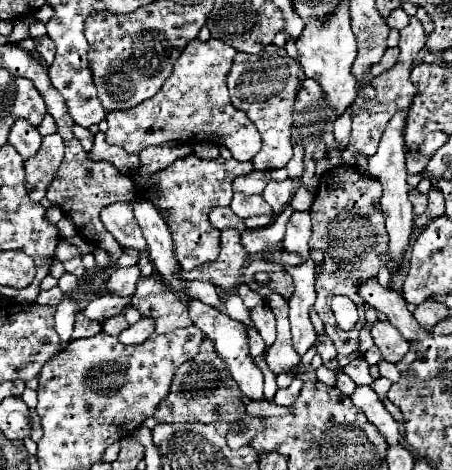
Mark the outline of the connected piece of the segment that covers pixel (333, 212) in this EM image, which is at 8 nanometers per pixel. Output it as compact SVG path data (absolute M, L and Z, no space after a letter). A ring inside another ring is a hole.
M339 165L323 173L315 201L309 209L313 219L313 235L309 239L309 247L311 251L323 251L325 255L325 259L317 265L321 273L317 273L315 279L315 311L325 323L325 331L337 349L339 367L345 367L359 357L359 331L365 325L365 303L359 297L357 285L363 283L363 279L371 279L371 275L377 275L381 267L387 267L389 271L397 271L399 267L399 263L395 263L387 251L389 239L379 199L381 183L377 179L369 177L367 173L361 173L355 165ZM335 295L351 297L359 309L359 321L349 333L343 333L337 327L335 317L331 313L331 299Z

